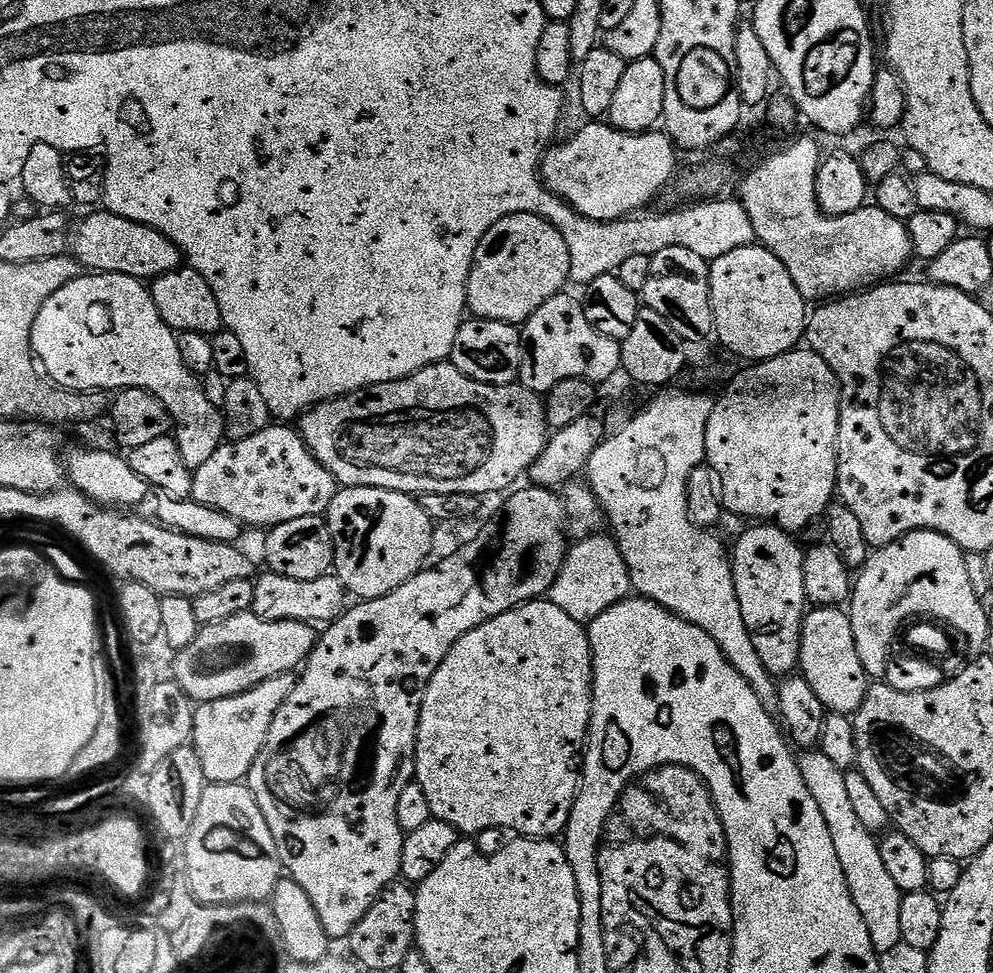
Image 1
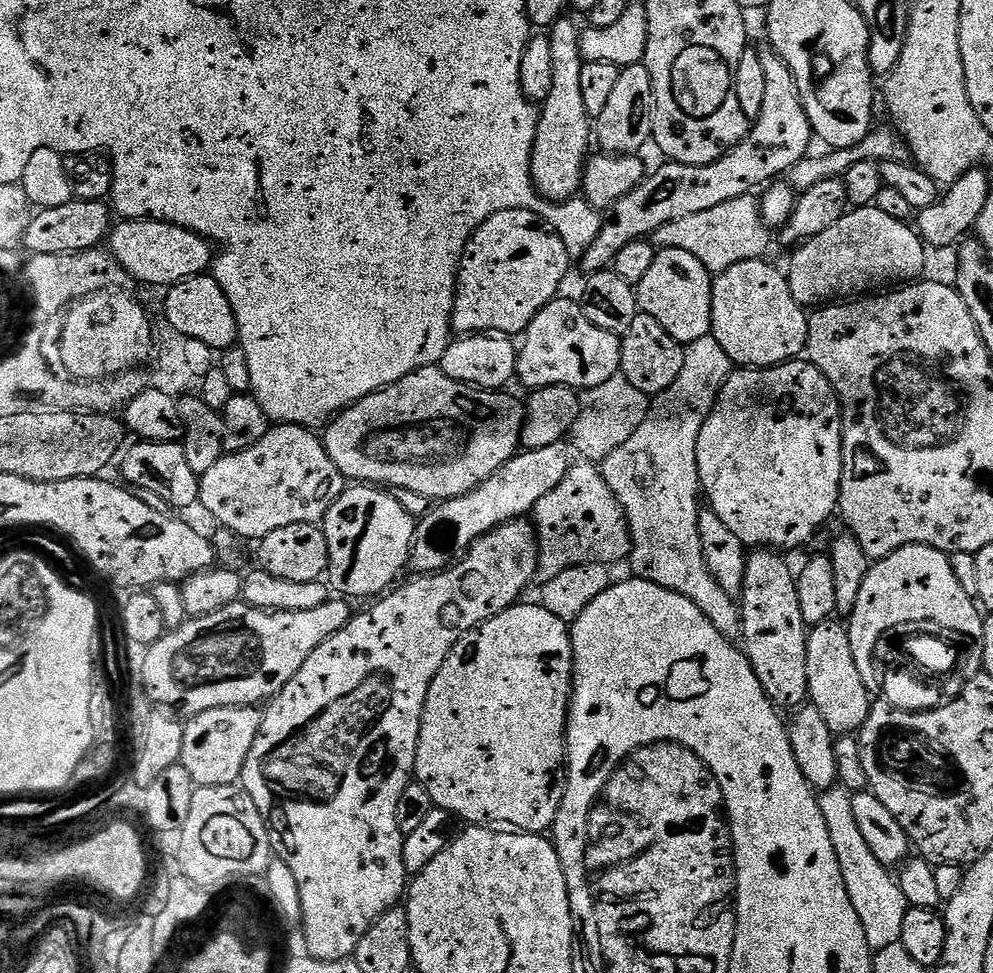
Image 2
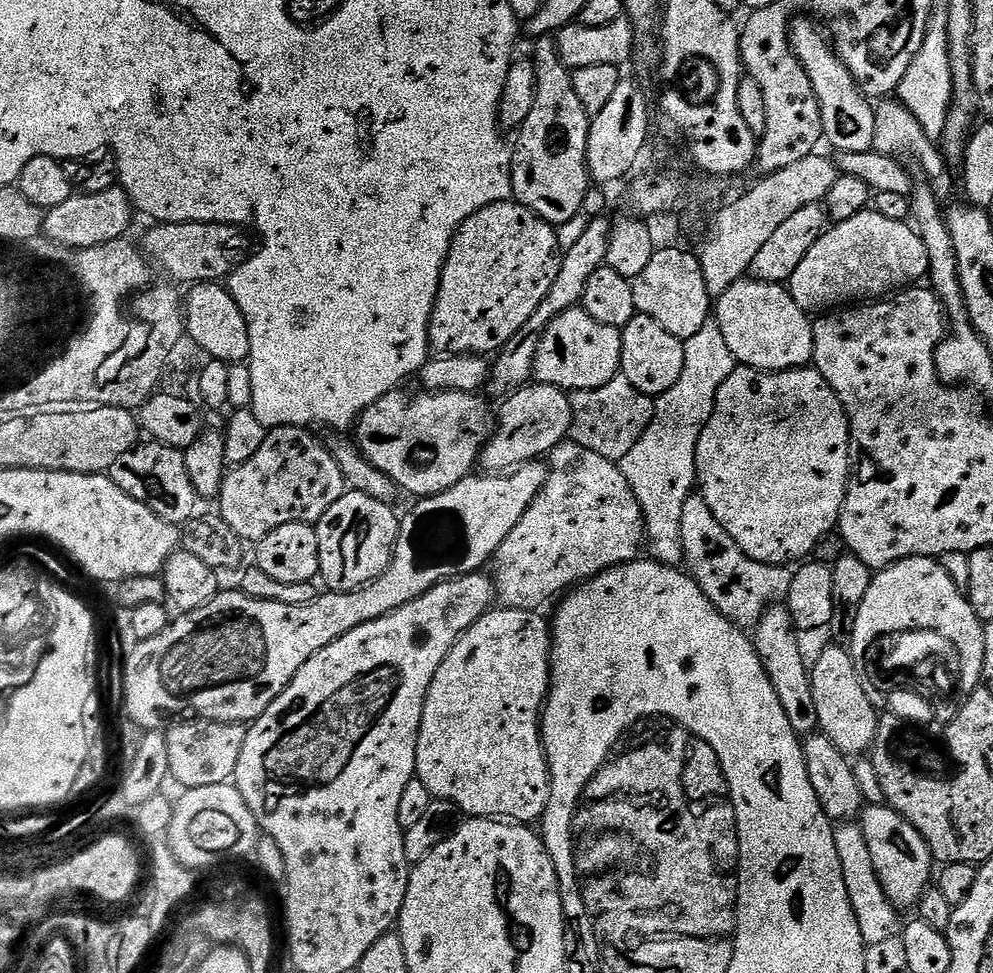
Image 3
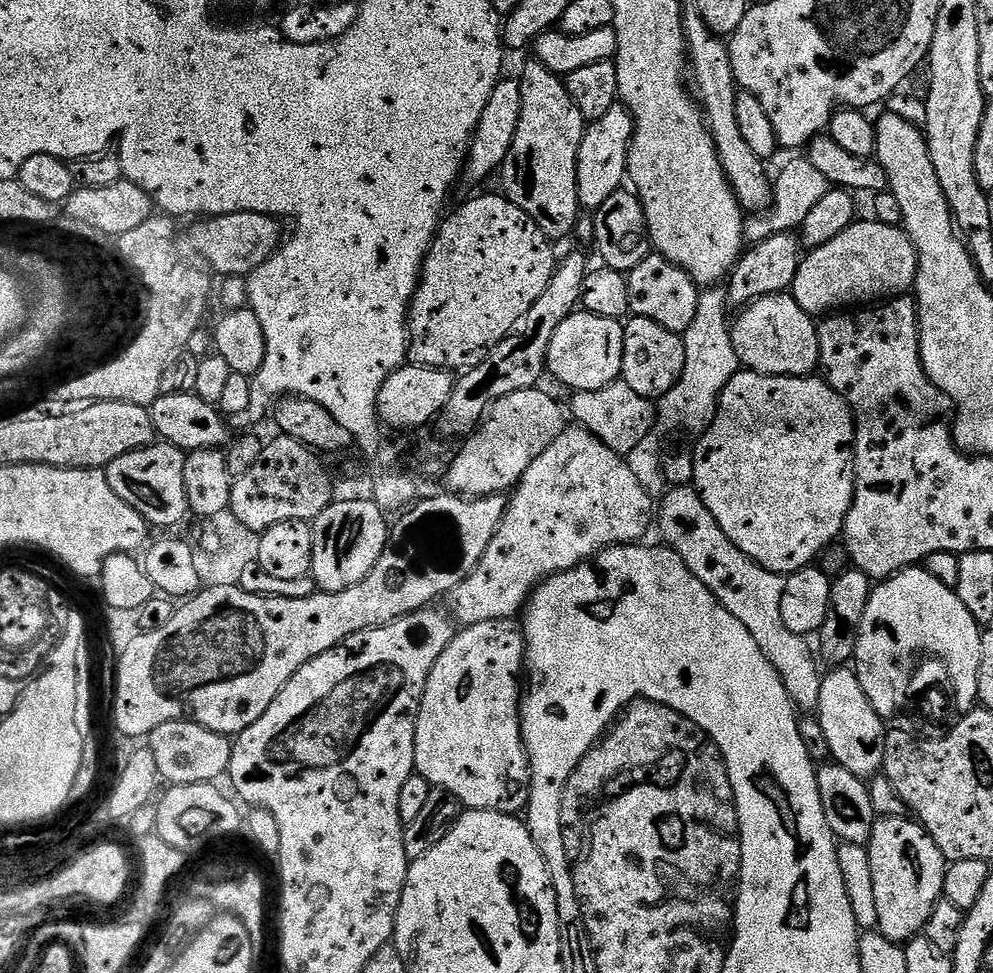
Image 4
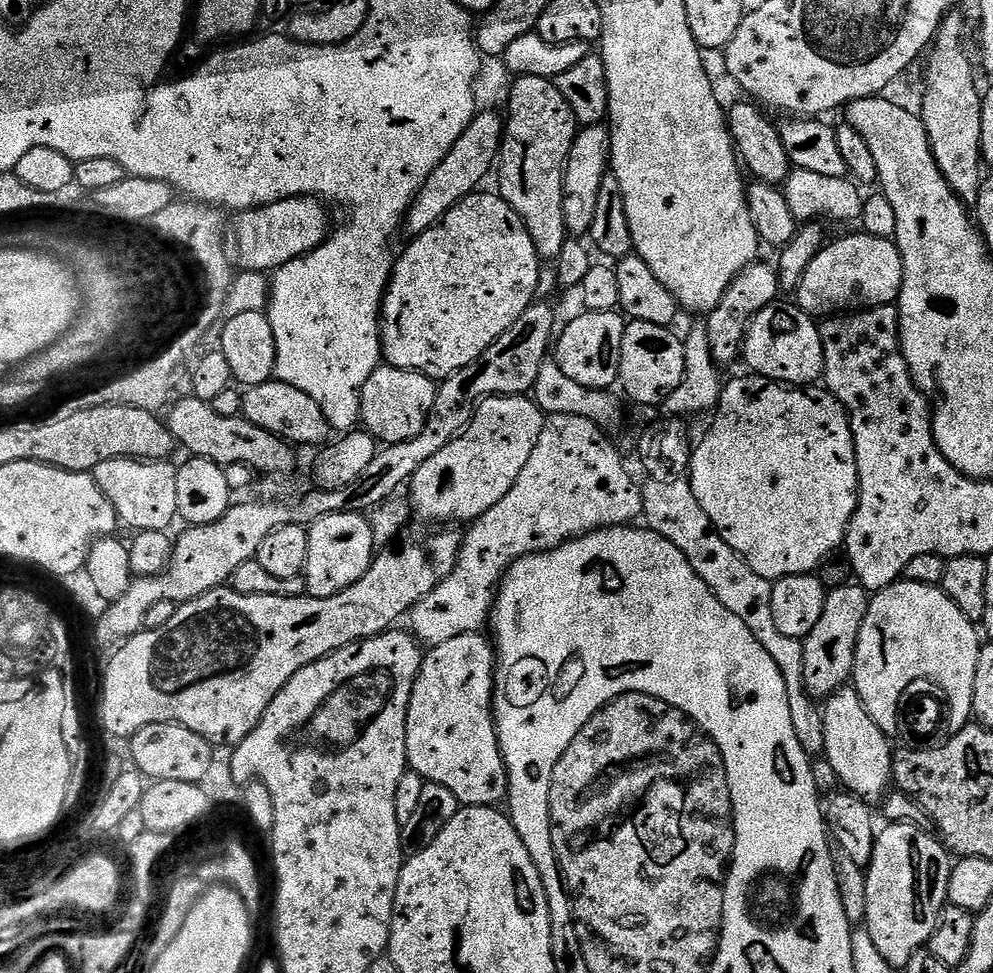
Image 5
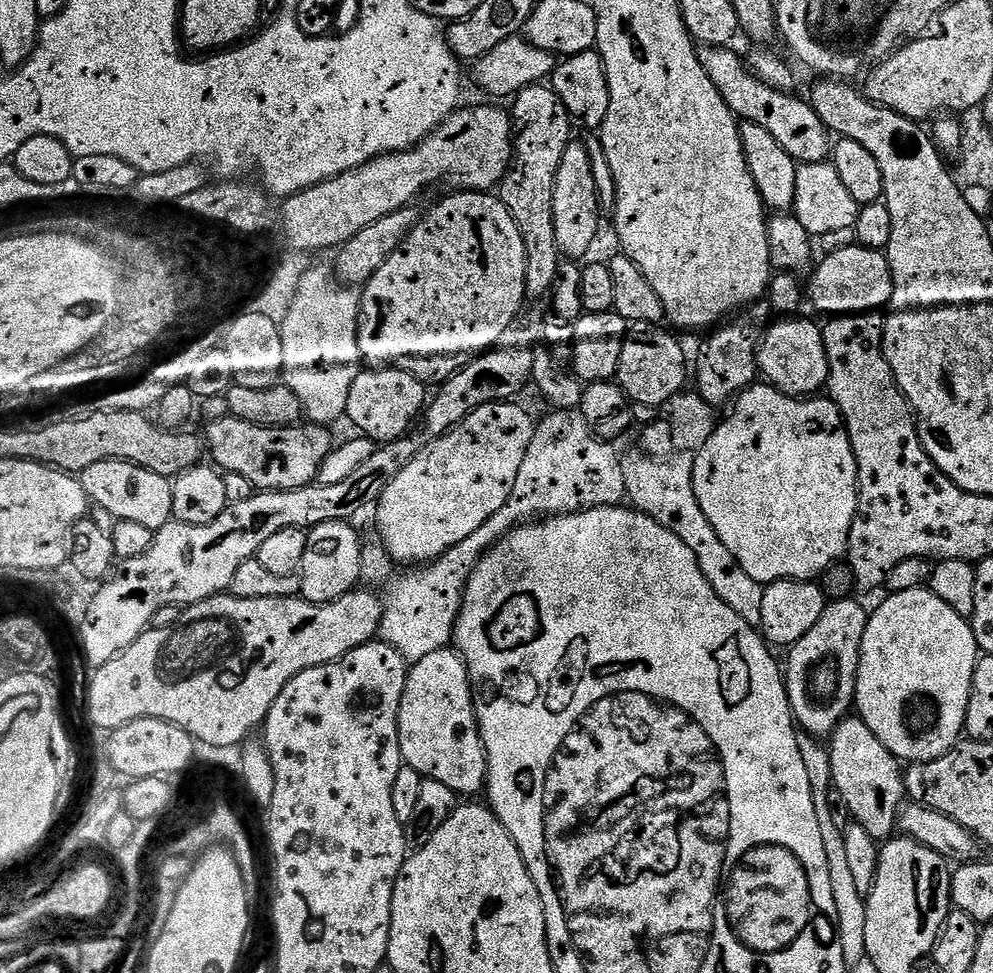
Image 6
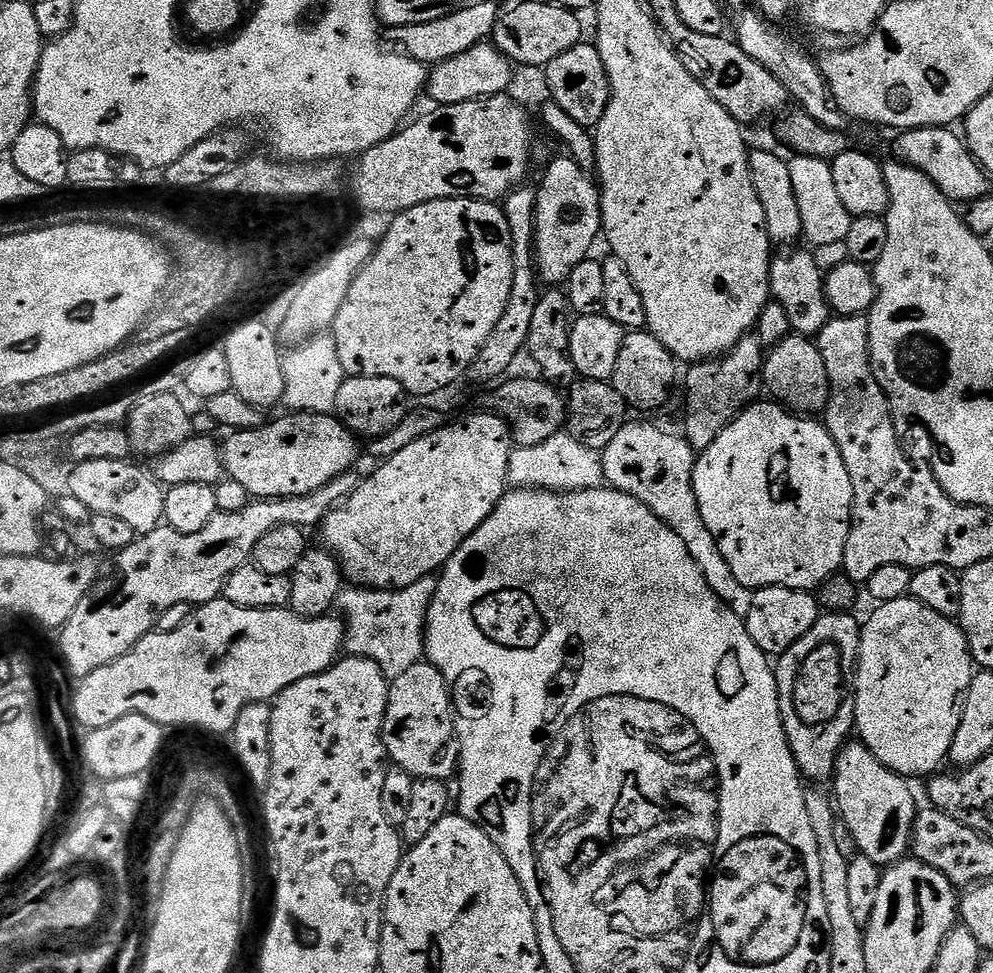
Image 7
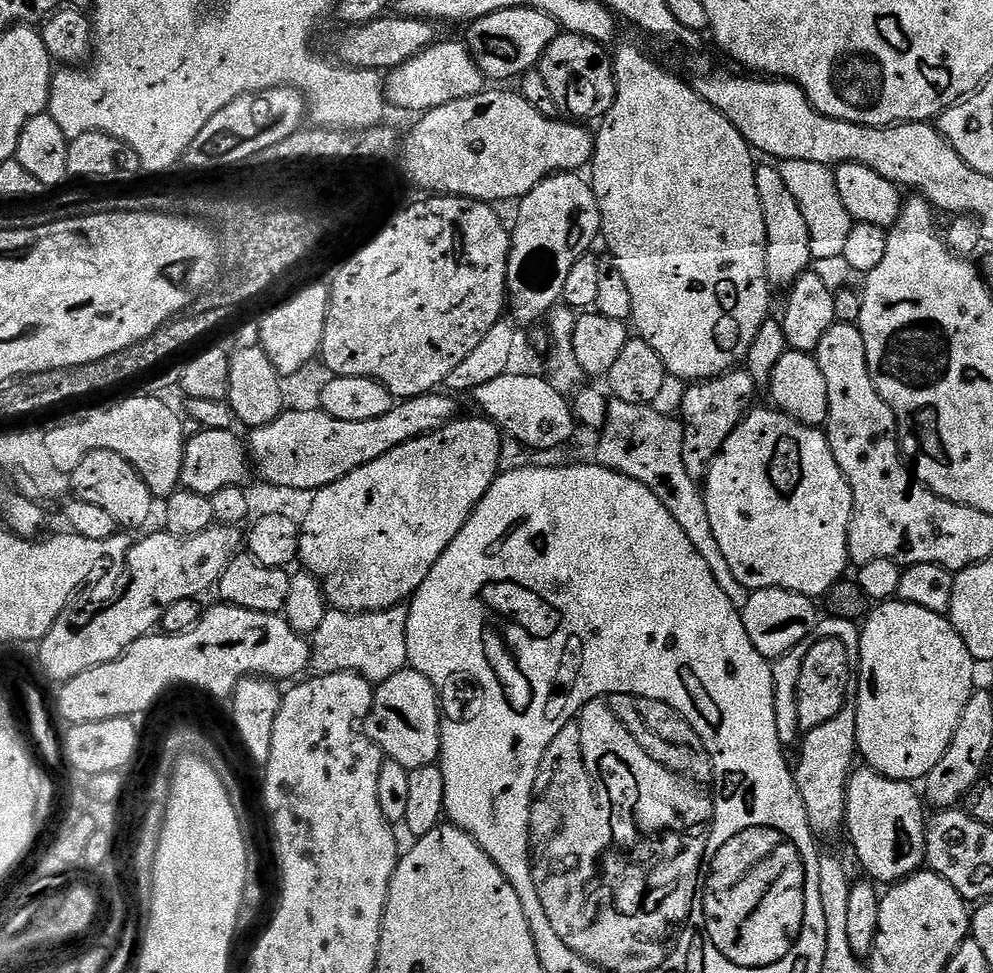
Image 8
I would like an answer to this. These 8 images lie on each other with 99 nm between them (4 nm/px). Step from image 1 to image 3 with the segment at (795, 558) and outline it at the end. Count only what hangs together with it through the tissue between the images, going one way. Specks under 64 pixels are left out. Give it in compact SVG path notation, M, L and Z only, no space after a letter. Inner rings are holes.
M782 606L769 607L764 616L755 625L752 641L759 654L759 660L770 678L774 692L778 694L778 700L790 721L790 726L801 738L813 735L818 729L817 706L814 703L812 679L808 664L804 662L804 656L798 644L796 627L792 623L792 616Z

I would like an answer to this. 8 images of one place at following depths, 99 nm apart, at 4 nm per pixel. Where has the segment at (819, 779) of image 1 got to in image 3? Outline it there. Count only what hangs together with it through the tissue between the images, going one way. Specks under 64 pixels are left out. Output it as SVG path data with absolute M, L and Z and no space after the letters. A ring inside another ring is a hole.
M841 823L834 834L834 846L838 850L838 862L842 862L846 894L850 894L850 906L854 906L854 918L858 918L858 930L862 930L865 945L886 942L886 938L897 936L902 928L901 913L882 890L882 882L874 870L874 858L870 858L870 846L866 846L864 831L859 823Z

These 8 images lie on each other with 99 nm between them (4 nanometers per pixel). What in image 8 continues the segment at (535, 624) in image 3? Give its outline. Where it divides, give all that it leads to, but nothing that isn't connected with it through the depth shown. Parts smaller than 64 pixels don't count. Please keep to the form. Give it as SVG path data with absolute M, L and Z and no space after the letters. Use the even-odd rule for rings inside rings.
M411 666L375 685L366 731L387 759L409 770L436 764L440 758L440 697L436 687Z

